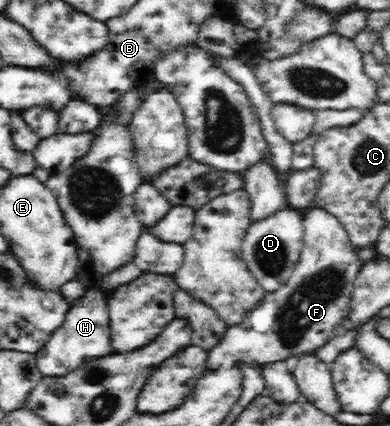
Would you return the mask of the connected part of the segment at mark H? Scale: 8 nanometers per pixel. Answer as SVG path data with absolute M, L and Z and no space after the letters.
M92 288L87 289L82 298L72 302L64 324L50 335L50 339L38 353L35 353L35 356L42 377L62 377L85 365L87 361L100 360L114 352L107 293L100 288Z

